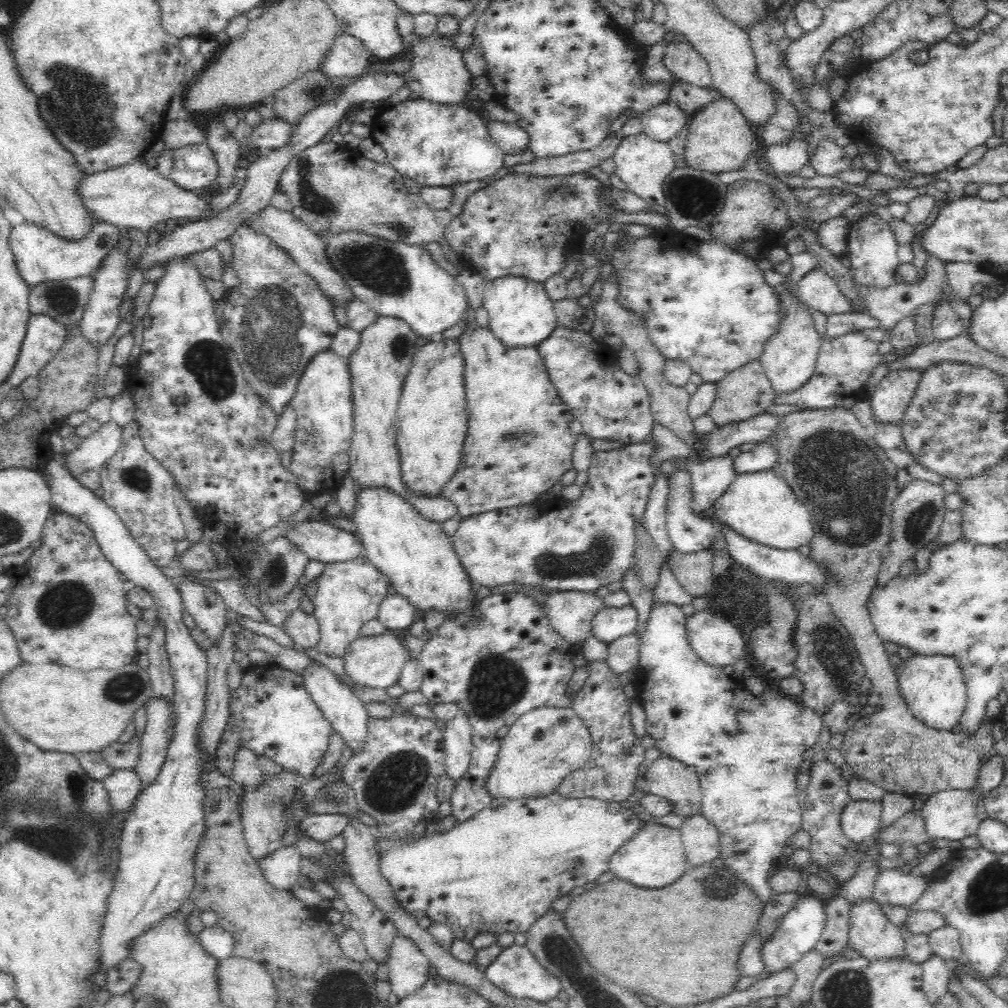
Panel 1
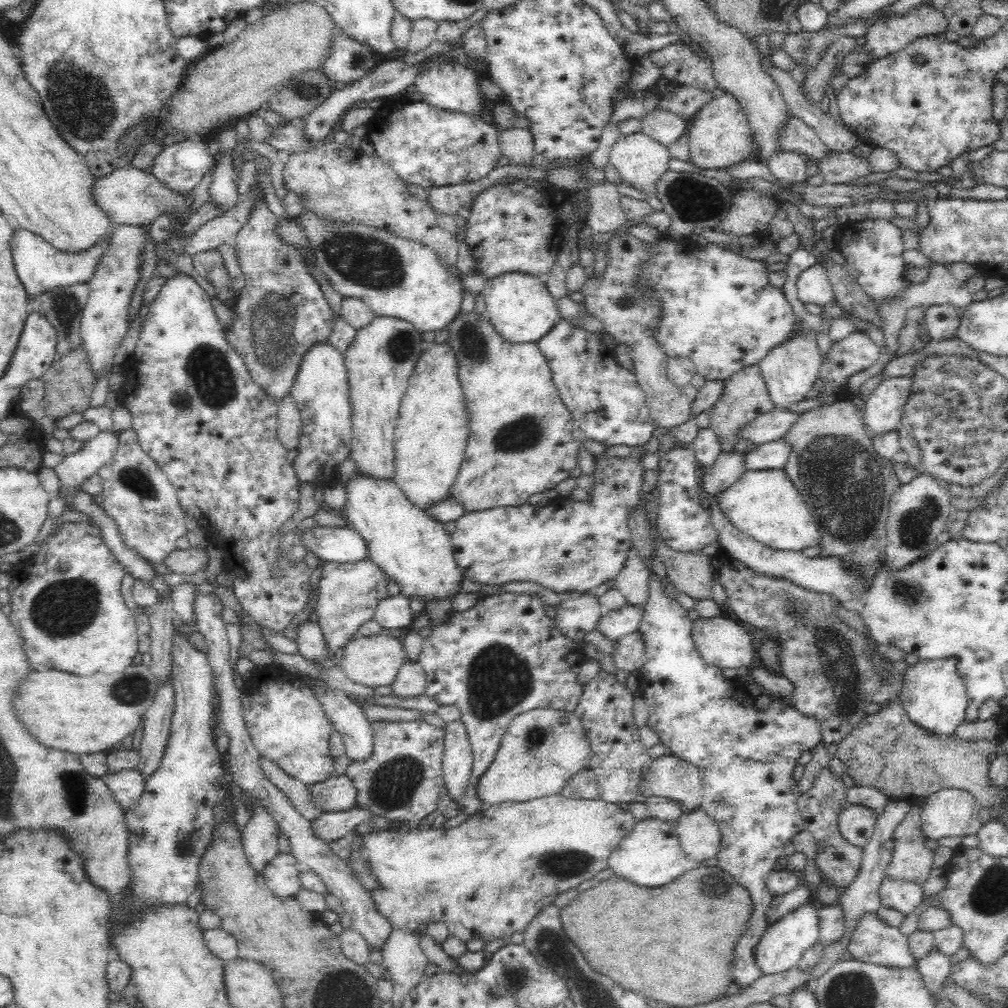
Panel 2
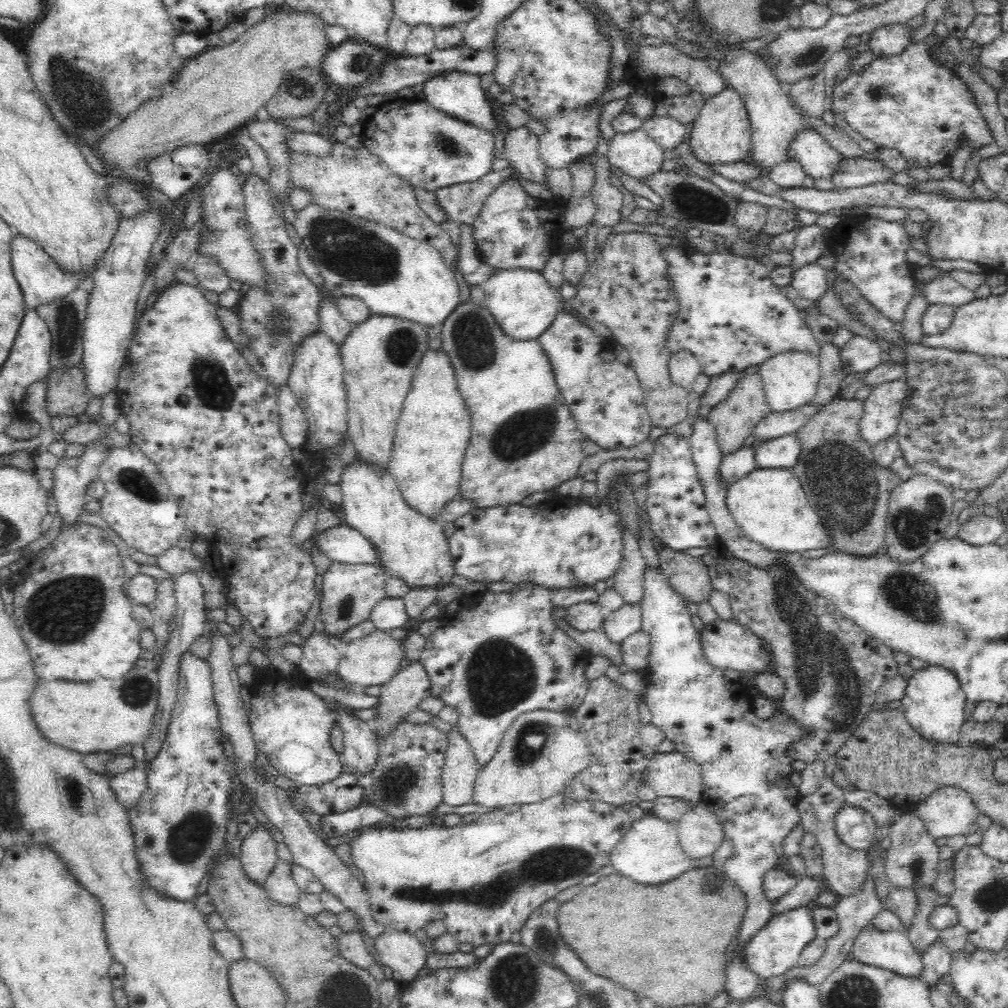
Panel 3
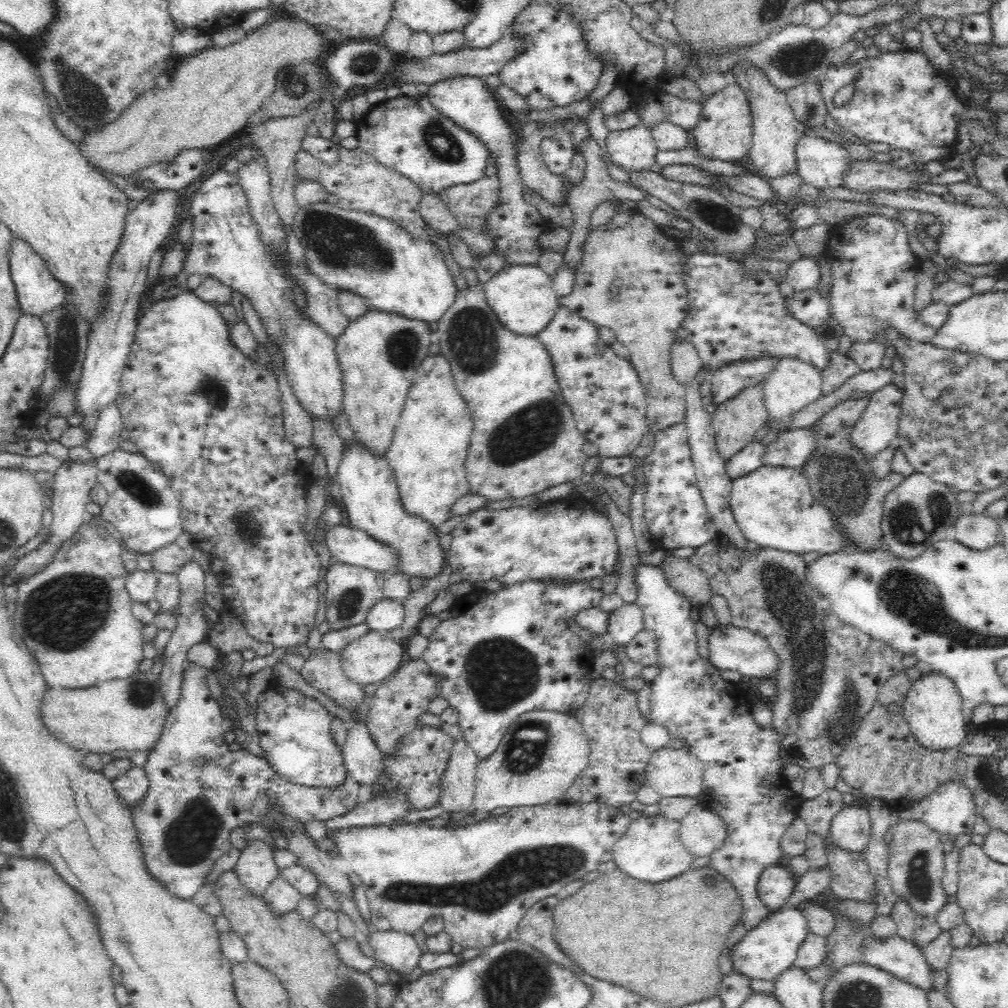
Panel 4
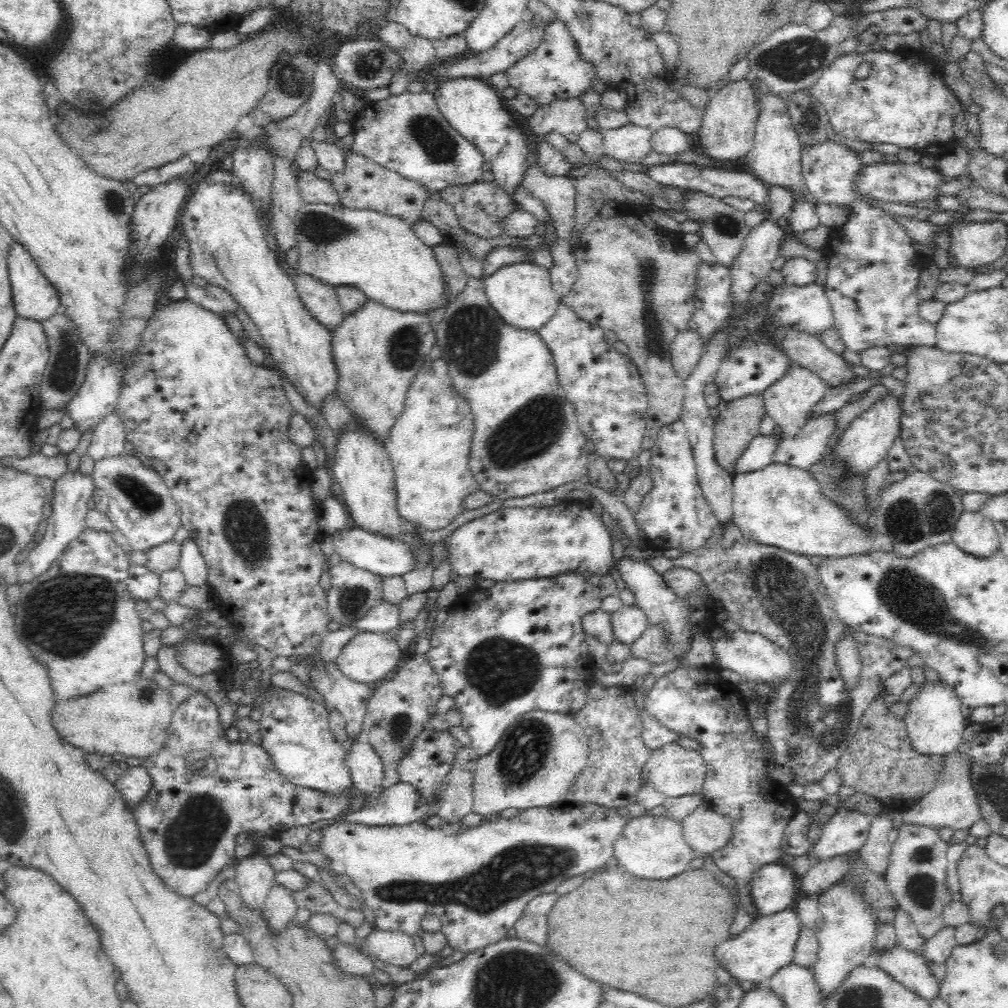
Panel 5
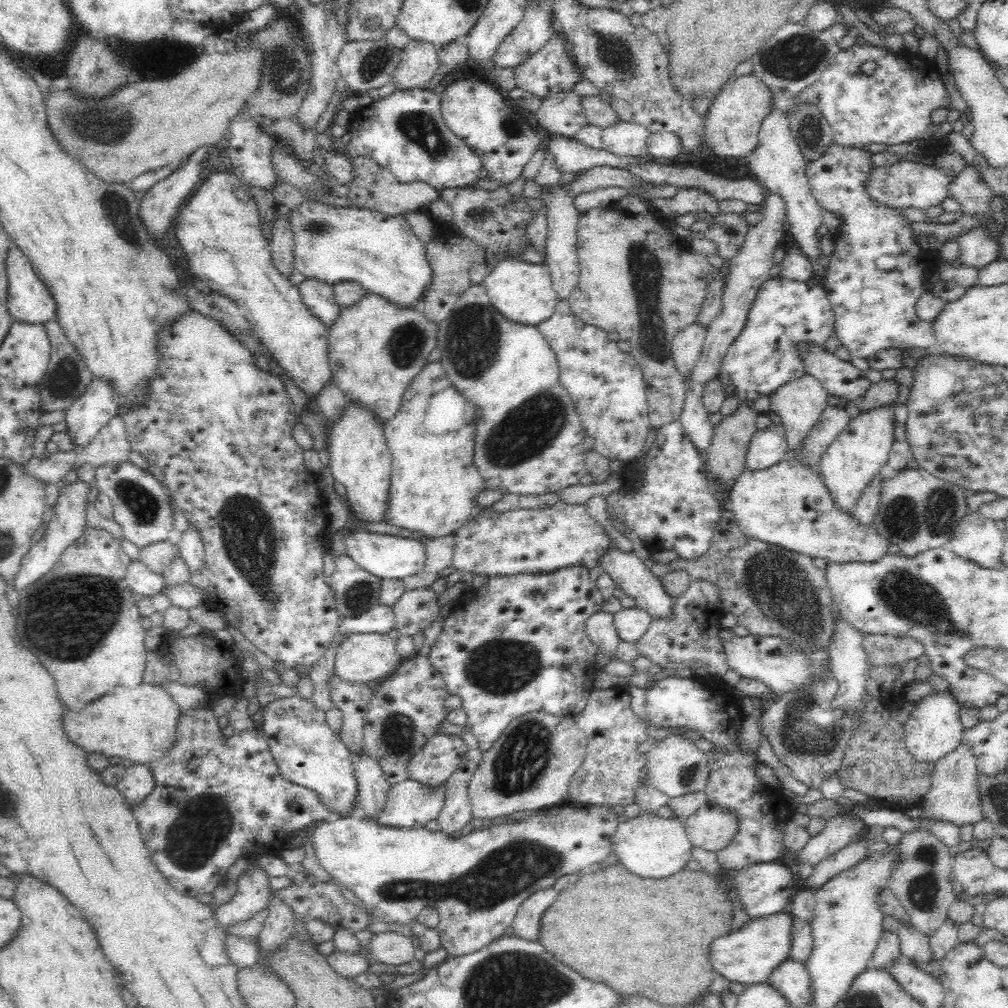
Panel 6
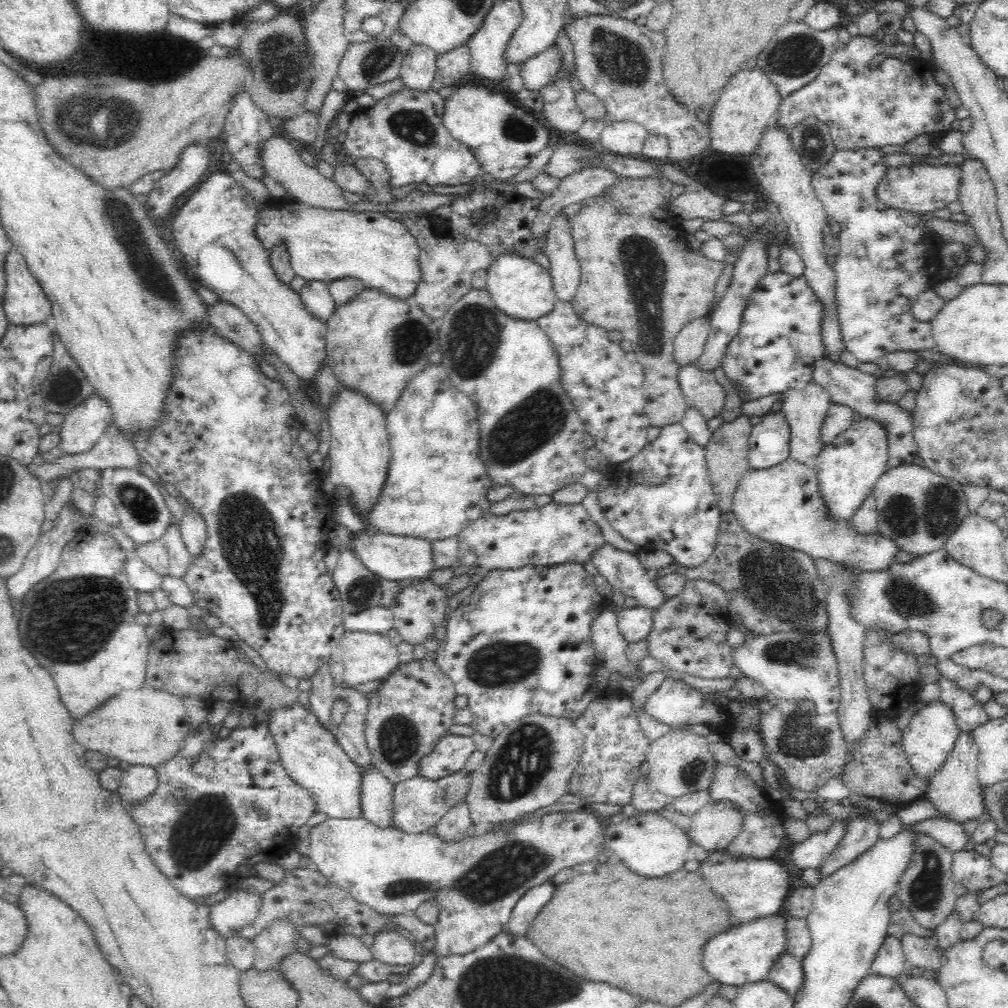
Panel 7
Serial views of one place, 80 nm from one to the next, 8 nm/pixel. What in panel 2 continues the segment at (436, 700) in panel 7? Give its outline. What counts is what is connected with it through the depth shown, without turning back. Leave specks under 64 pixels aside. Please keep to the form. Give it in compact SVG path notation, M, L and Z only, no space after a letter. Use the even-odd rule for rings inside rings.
M406 660L394 680L390 682L390 696L406 699L425 694L427 676L423 666L416 660Z

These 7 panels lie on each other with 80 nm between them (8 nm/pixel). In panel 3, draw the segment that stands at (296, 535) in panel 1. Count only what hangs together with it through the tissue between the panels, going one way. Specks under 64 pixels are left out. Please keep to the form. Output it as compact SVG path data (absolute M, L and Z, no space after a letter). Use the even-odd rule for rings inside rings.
M334 526L313 537L316 546L331 561L344 564L381 565L376 547L364 534L350 526Z

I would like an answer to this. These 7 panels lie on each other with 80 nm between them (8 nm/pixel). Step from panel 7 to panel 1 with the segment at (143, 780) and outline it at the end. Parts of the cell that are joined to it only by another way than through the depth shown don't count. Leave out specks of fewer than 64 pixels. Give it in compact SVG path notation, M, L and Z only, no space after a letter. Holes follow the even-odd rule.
M134 769L113 770L102 784L109 794L111 807L118 814L128 813L143 789L141 778Z

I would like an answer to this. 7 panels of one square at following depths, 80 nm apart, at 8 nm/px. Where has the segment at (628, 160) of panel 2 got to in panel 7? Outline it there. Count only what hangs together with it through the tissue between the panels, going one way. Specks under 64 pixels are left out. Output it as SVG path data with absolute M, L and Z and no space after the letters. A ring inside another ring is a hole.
M620 121L602 129L598 136L598 147L614 155L640 157L648 135L644 126L633 121Z

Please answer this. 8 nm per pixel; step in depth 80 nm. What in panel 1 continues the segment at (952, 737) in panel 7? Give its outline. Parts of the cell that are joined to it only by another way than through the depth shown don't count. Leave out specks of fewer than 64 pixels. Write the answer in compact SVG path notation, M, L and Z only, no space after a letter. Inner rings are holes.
M915 654L903 661L896 670L900 673L898 688L902 698L906 701L906 705L908 705L908 709L910 709L910 713L930 728L940 732L952 732L954 726L959 724L967 705L967 686L962 676L962 669L960 669L955 656L922 656Z

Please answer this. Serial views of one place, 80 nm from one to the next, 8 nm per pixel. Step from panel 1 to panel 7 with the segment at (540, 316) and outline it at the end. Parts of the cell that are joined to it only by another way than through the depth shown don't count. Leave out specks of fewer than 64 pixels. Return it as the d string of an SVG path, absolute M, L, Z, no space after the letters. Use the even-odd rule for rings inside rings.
M507 252L494 258L486 271L487 287L485 289L492 297L496 308L504 314L520 320L536 321L536 318L548 314L554 308L557 298L549 269L545 269L533 259L524 258L514 252Z

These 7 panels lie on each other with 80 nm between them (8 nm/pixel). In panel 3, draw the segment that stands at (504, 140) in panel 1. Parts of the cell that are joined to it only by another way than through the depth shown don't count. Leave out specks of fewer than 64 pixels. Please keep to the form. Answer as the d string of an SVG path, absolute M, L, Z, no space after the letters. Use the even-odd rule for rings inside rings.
M528 127L512 129L505 135L505 154L509 166L516 170L519 178L528 182L545 184L549 188L549 182L545 178L547 166L539 157L539 136L534 134Z

